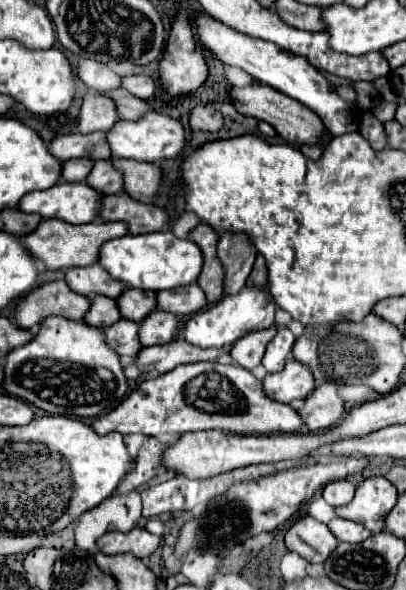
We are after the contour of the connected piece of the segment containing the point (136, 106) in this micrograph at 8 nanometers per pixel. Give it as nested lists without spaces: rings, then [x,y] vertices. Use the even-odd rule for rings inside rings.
[[[124,88],[112,90],[108,96],[114,98],[114,102],[116,102],[116,106],[118,106],[118,116],[120,116],[122,120],[132,120],[132,122],[136,122],[136,120],[140,120],[144,114],[148,114],[148,112],[154,110],[146,100],[140,100],[140,98],[136,98],[136,96],[132,96],[132,94],[130,94],[128,90],[124,90]]]

